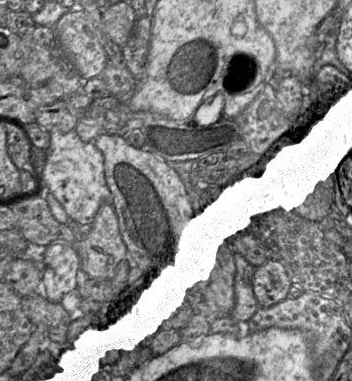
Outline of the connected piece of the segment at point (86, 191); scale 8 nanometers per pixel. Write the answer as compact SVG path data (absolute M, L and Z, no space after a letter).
M75 129L68 133L51 130L49 134L50 145L43 160L42 183L62 205L70 220L82 227L90 227L100 206L111 200L104 156L93 142L83 142Z

